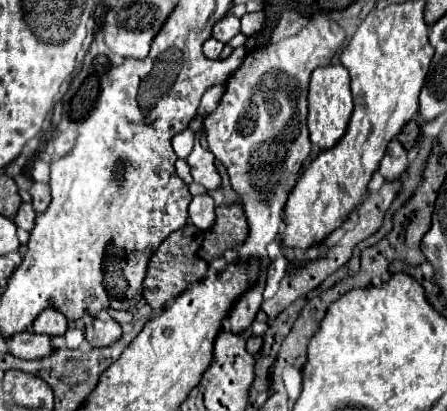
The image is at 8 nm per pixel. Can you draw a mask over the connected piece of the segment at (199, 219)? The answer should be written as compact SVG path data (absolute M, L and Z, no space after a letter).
M207 193L193 197L189 203L189 217L191 217L195 227L207 231L215 223L215 201L213 201L213 197L209 197Z

